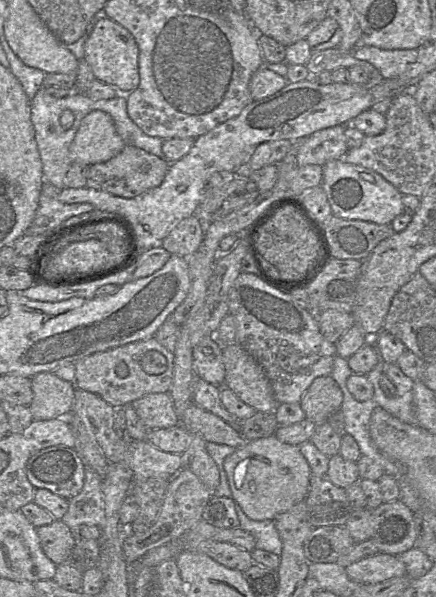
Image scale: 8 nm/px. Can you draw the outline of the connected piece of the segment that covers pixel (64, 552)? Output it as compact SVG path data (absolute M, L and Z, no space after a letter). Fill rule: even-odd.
M62 520L36 528L41 547L46 556L57 566L69 562L75 540L69 527Z

